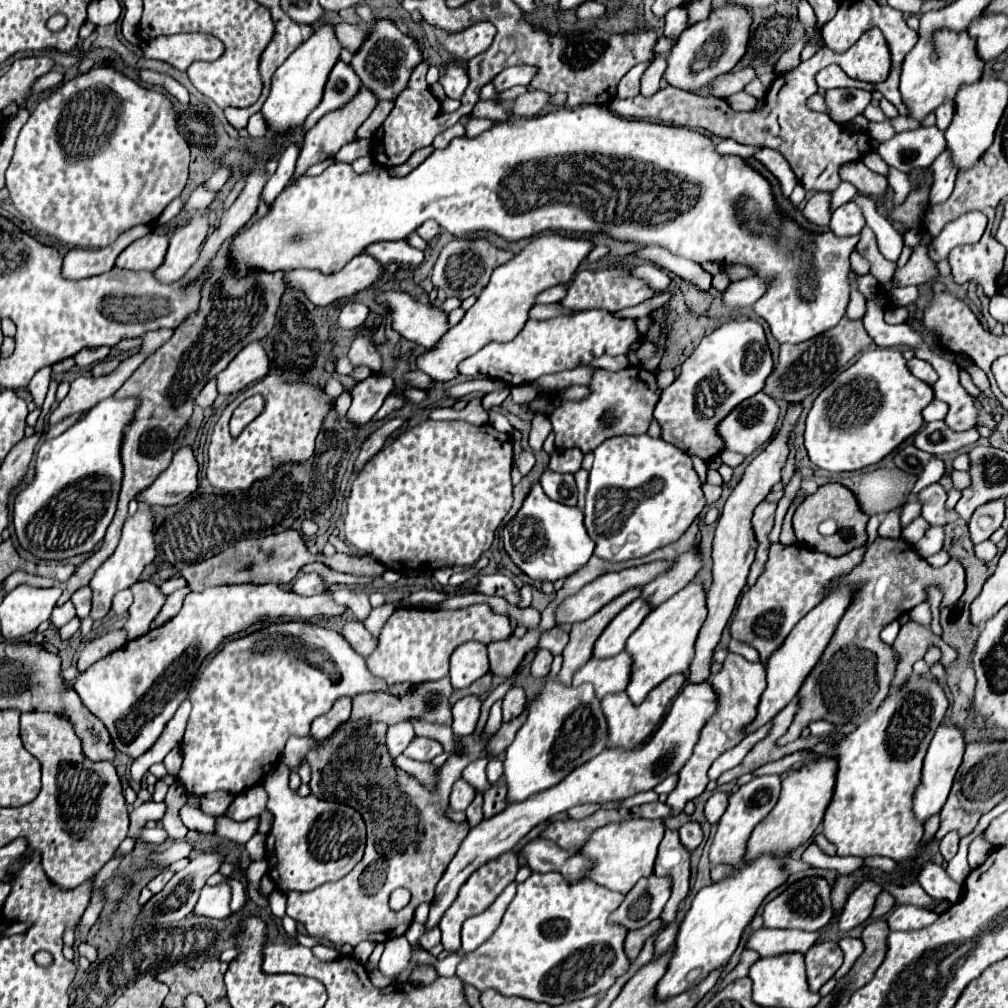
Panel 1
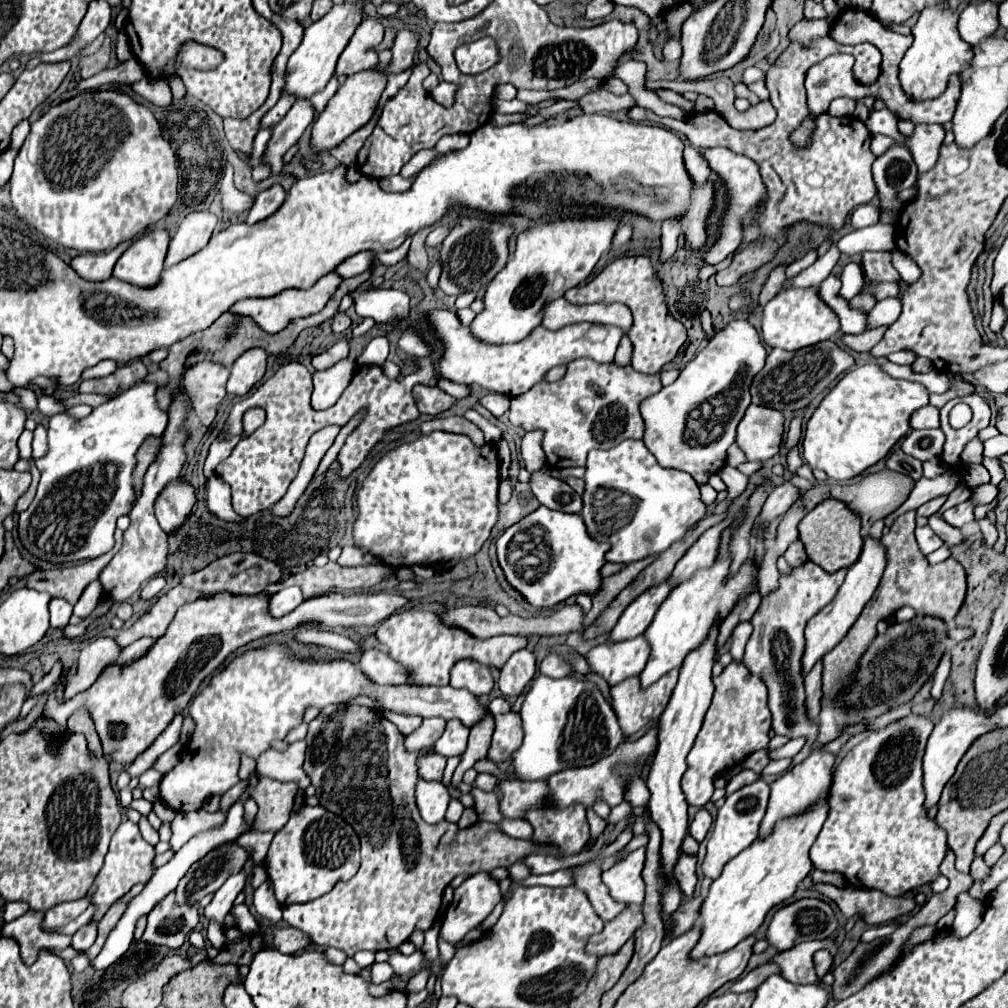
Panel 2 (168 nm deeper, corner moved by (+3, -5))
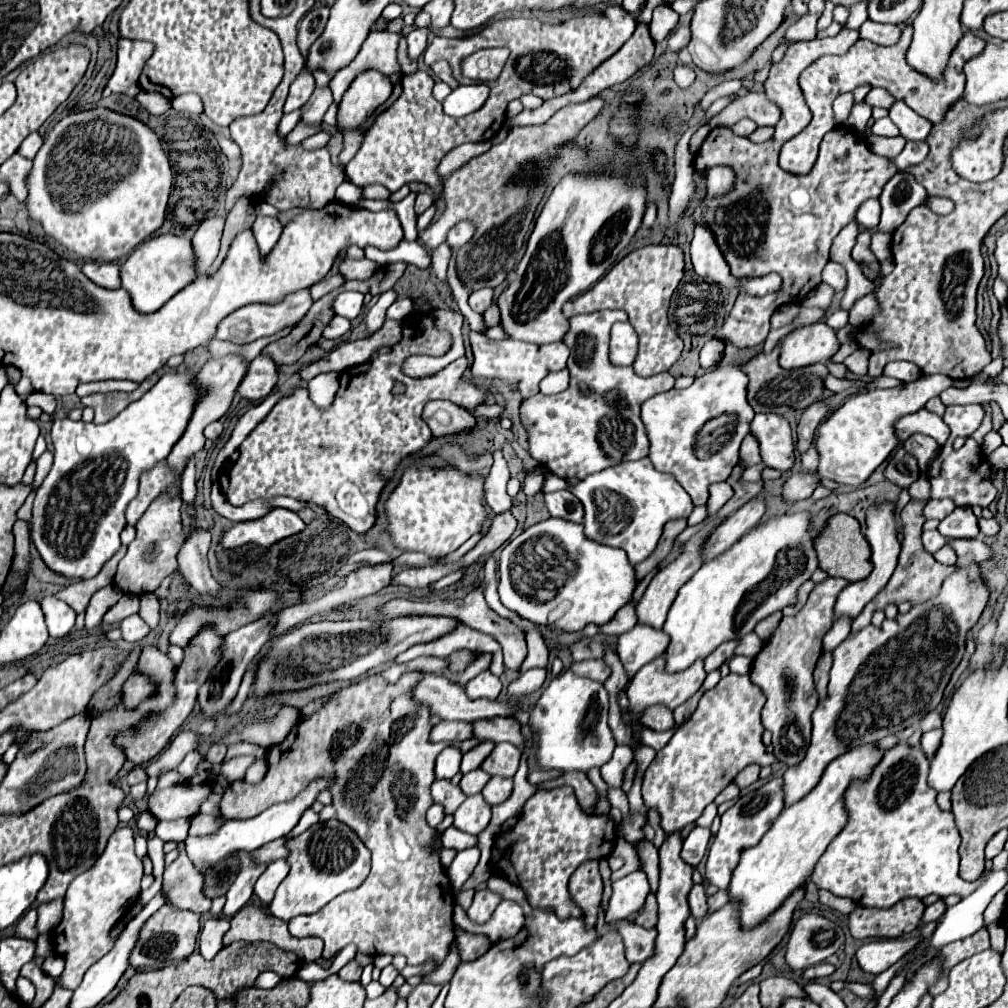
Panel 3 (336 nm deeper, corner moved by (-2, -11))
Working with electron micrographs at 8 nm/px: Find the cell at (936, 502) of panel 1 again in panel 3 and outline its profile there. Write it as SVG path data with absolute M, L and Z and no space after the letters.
M974 538L974 540L950 540L950 546L954 548L954 552L958 556L972 556L972 560L978 564L984 562L986 558L990 558L990 554L992 554L990 546L978 538Z

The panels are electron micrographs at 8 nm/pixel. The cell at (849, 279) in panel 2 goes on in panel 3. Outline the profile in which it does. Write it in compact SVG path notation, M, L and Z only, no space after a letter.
M838 310L838 312L832 312L832 314L828 314L826 316L826 320L824 320L826 324L830 324L830 328L832 330L840 330L840 328L844 328L846 324L848 324L848 312L844 312L844 310Z

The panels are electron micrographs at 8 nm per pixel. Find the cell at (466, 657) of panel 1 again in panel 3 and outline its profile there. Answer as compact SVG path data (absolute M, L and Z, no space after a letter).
M484 670L480 672L476 678L472 678L466 686L466 694L476 700L476 698L488 698L488 700L494 700L498 698L502 690L502 684L500 684L500 678L494 676L490 670Z

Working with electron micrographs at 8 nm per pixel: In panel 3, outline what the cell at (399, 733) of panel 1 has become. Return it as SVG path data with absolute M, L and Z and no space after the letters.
M442 720L440 724L434 726L430 740L432 742L442 742L442 740L468 740L474 736L474 728L468 722L450 722Z

